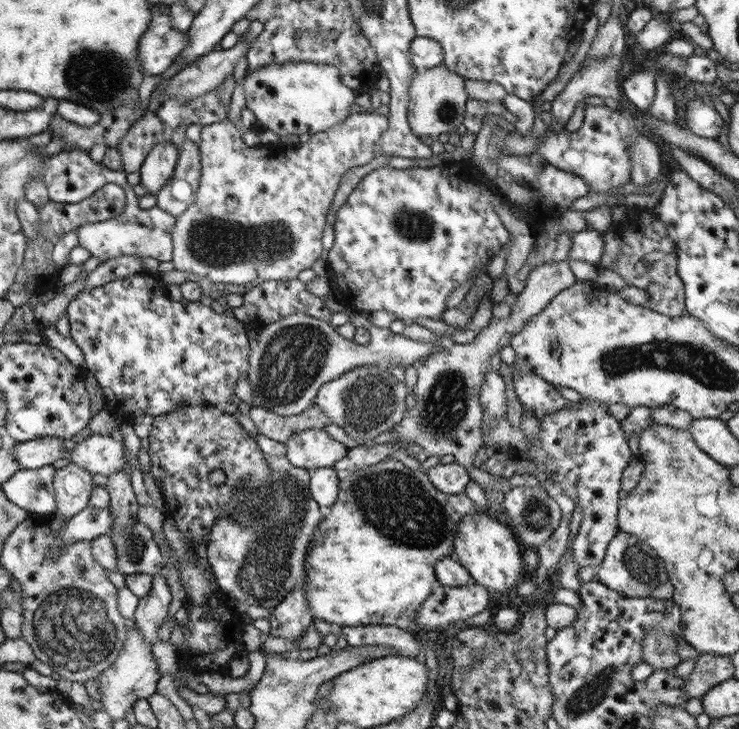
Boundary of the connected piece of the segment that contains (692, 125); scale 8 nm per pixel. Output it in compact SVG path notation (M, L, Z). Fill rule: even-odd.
M693 99L688 102L684 114L687 128L693 134L709 139L719 135L722 121L711 102Z

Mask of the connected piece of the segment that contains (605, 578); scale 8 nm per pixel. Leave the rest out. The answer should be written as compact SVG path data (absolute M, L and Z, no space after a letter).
M618 531L608 542L604 557L597 567L597 580L617 594L627 598L649 596L650 590L668 580L664 562L655 551L636 536Z

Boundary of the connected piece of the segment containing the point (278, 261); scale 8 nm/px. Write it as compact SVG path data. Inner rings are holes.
M371 110L365 113L353 113L343 122L329 127L325 132L317 132L310 135L308 141L301 144L293 143L291 145L275 144L271 142L264 146L247 147L241 141L241 133L230 123L227 118L205 125L200 128L200 137L197 144L200 158L200 177L197 190L195 191L194 201L181 213L175 217L172 230L172 259L171 264L175 270L181 271L183 276L191 276L197 280L203 280L205 283L214 284L236 284L245 286L251 284L257 286L265 280L293 280L298 278L301 271L310 269L311 264L319 258L322 250L322 230L325 225L325 215L332 202L332 198L339 178L353 166L363 166L372 158L377 157L380 152L379 139L387 130L388 117L379 115Z

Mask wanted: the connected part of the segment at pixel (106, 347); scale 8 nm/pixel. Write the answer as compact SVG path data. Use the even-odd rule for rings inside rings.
M142 272L129 277L114 279L103 286L94 287L93 290L89 290L89 292L85 290L85 292L81 291L75 294L73 300L67 304L67 309L64 314L65 317L67 317L71 341L73 341L82 353L85 364L84 368L87 369L100 384L107 404L124 406L126 410L129 409L135 416L147 415L155 418L159 415L175 411L179 406L183 406L180 404L184 404L184 402L186 402L188 406L223 407L224 404L230 402L229 398L234 394L233 390L237 378L247 375L248 350L251 344L247 341L244 326L238 322L229 311L223 314L215 314L215 312L207 308L207 306L202 306L199 301L174 302L168 298L167 288L161 280L147 277Z

